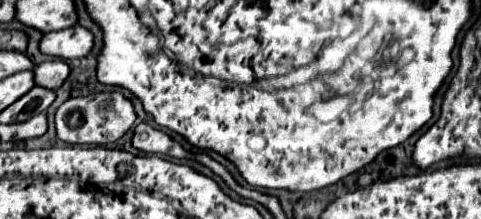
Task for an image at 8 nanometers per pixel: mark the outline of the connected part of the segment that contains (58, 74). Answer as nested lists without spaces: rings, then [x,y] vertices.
[[[50,60],[34,66],[34,84],[56,90],[68,78],[68,64],[62,60]]]

